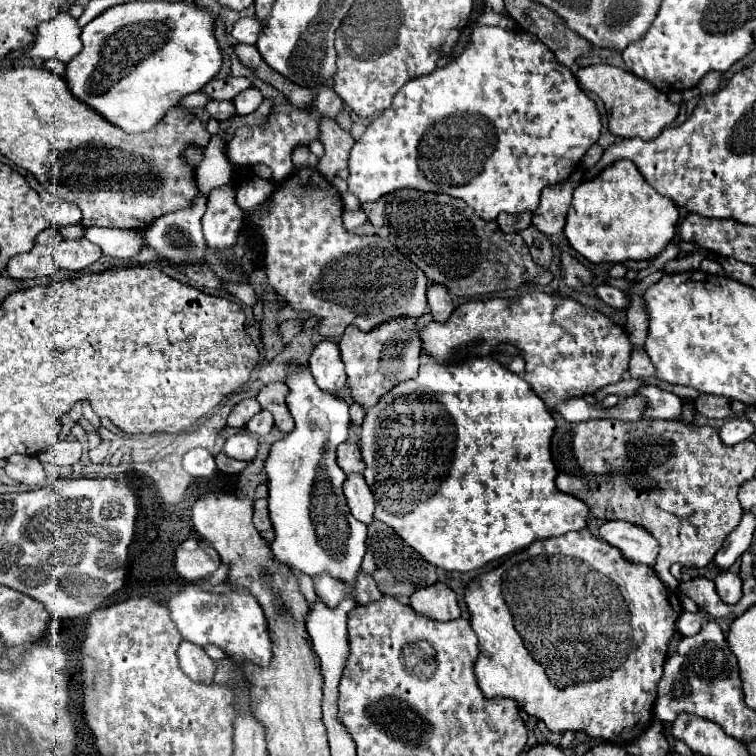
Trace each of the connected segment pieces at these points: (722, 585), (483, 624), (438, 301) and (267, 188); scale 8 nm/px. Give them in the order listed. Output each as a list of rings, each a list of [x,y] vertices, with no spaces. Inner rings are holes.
[[[720,572],[714,580],[718,594],[726,604],[736,604],[742,598],[742,580],[738,574],[732,572]]]
[[[584,528],[584,530],[568,532],[562,536],[538,540],[538,542],[530,544],[528,548],[524,548],[522,552],[512,554],[498,568],[478,574],[474,580],[470,580],[464,590],[464,596],[466,596],[468,610],[470,610],[470,624],[472,624],[474,632],[478,634],[478,646],[480,646],[480,656],[476,660],[474,672],[476,672],[476,680],[486,696],[490,696],[490,698],[504,696],[504,698],[516,700],[522,710],[526,710],[530,716],[540,718],[552,732],[582,730],[594,738],[606,738],[606,740],[614,740],[614,742],[620,740],[620,744],[634,740],[652,722],[652,704],[656,698],[656,684],[662,678],[666,648],[668,648],[672,634],[676,632],[676,620],[682,612],[682,602],[676,600],[678,596],[674,596],[672,590],[666,588],[658,580],[656,572],[650,566],[642,566],[642,564],[634,564],[634,562],[630,564],[628,560],[624,560],[622,552],[618,552],[618,548],[606,544],[604,540],[594,538]]]
[[[436,282],[428,284],[426,298],[428,298],[428,308],[430,308],[434,320],[436,322],[446,322],[448,316],[452,314],[452,310],[454,310],[454,304],[452,304],[452,298],[450,298],[446,286],[436,284]]]
[[[252,176],[250,180],[244,180],[238,186],[238,206],[242,210],[252,210],[264,204],[270,196],[272,196],[272,182],[262,180],[258,176]]]

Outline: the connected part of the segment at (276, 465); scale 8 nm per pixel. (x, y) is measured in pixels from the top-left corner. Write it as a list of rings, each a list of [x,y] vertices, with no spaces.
[[[288,362],[284,370],[286,370],[286,386],[288,386],[286,404],[296,422],[296,428],[288,436],[272,444],[270,456],[266,460],[268,490],[270,490],[268,510],[270,510],[270,522],[276,532],[276,538],[270,544],[270,548],[274,552],[274,558],[292,570],[306,572],[308,576],[330,572],[338,580],[354,582],[354,576],[360,570],[360,562],[366,552],[366,526],[358,522],[346,506],[346,498],[342,492],[346,474],[336,462],[336,448],[348,440],[348,426],[350,426],[348,404],[340,400],[336,394],[324,392],[316,384],[308,364]]]

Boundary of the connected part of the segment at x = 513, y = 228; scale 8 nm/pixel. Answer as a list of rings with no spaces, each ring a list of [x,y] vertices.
[[[522,212],[522,214],[500,214],[496,218],[500,224],[502,232],[520,232],[532,224],[532,212]]]

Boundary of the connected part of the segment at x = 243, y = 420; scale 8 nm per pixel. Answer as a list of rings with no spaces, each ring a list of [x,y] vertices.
[[[244,398],[242,402],[238,402],[232,412],[228,414],[228,426],[232,428],[242,428],[250,422],[250,418],[260,410],[258,402],[254,398]]]

